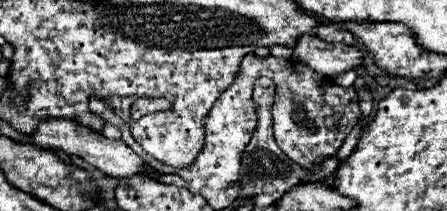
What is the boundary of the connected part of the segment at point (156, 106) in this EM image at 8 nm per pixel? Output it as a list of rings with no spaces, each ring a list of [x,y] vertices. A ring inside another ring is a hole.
[[[139,98],[131,107],[131,118],[136,121],[146,114],[169,110],[172,104],[166,98]]]

